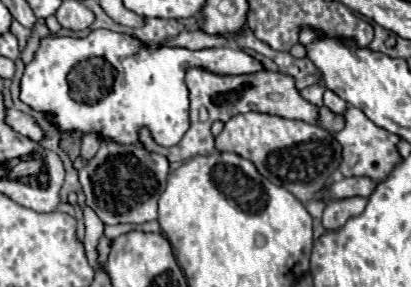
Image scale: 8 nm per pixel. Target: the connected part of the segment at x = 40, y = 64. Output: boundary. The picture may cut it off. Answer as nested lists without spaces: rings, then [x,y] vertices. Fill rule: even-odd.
[[[97,29],[91,31],[83,39],[73,39],[73,37],[45,37],[41,39],[39,51],[33,59],[33,63],[27,63],[25,73],[21,77],[21,101],[27,103],[29,107],[37,111],[49,113],[55,123],[59,125],[61,131],[81,131],[81,133],[99,133],[105,139],[115,139],[117,143],[139,143],[137,141],[137,131],[139,127],[147,127],[151,131],[151,137],[155,143],[163,147],[173,147],[177,145],[183,135],[189,129],[189,91],[183,81],[185,69],[189,67],[201,67],[205,71],[215,71],[215,75],[251,75],[263,71],[263,63],[253,59],[251,55],[243,53],[241,49],[233,47],[221,47],[221,49],[201,49],[201,51],[189,51],[189,49],[171,49],[165,45],[143,45],[137,39],[131,39],[129,35],[107,31],[107,29]],[[101,57],[111,67],[117,71],[115,81],[111,91],[101,97],[97,103],[79,103],[71,97],[71,87],[69,87],[69,73],[73,67],[85,59]]]

